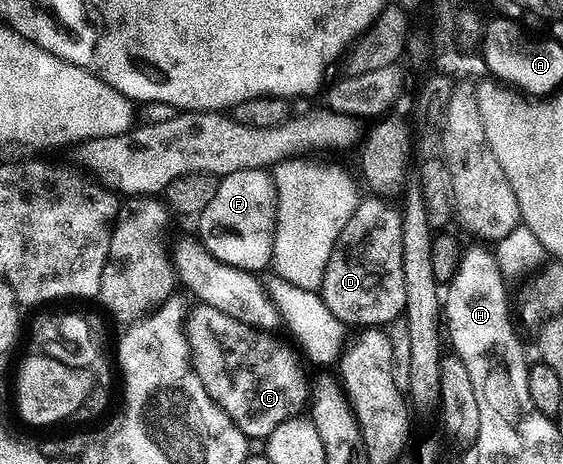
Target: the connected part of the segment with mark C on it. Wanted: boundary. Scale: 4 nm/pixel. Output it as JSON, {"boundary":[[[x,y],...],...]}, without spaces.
{"boundary":[[[196,305],[193,311],[191,308],[182,324],[185,341],[188,342],[188,357],[194,373],[198,373],[198,381],[202,381],[208,396],[249,440],[267,440],[268,435],[282,425],[282,421],[299,416],[305,410],[310,399],[310,383],[307,378],[304,380],[304,371],[300,368],[301,356],[295,350],[288,351],[282,340],[275,339],[275,334],[246,325],[222,313],[222,309],[205,305]]]}

